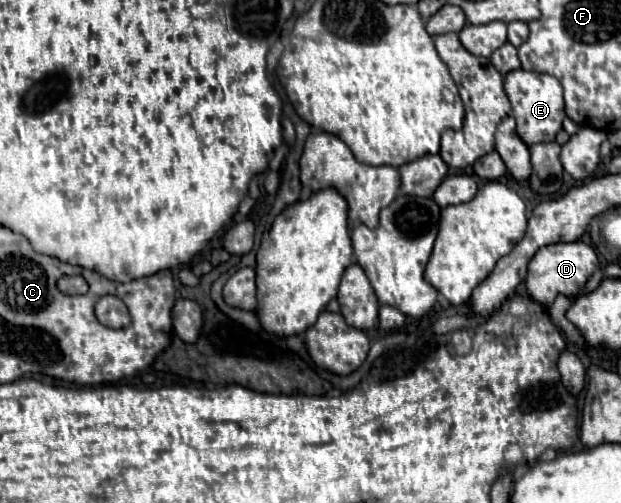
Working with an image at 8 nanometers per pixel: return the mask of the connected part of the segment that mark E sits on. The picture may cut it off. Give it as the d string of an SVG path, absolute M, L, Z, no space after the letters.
M513 70L505 76L505 92L511 102L513 116L517 120L517 134L523 138L527 146L555 140L555 134L561 130L561 122L565 118L563 88L559 86L557 78L539 72Z

